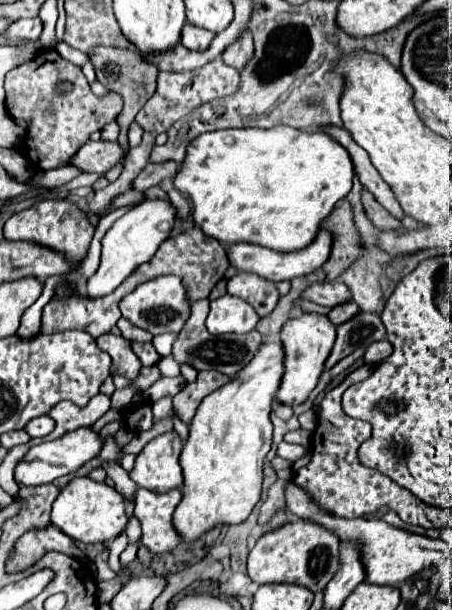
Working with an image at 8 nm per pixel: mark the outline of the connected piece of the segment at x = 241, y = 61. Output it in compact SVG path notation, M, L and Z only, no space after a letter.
M245 32L239 42L231 44L225 52L223 52L223 62L227 62L229 66L237 68L239 72L247 66L247 62L253 58L253 38L251 38L251 32Z

